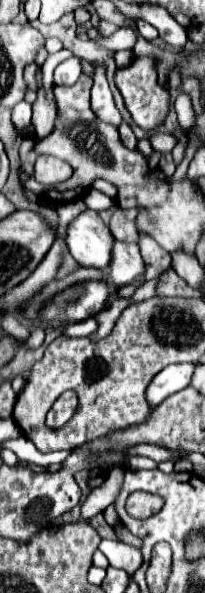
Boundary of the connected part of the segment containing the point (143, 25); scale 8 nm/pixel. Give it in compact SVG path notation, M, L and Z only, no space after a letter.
M139 21L139 23L137 23L137 31L139 31L139 35L141 35L143 39L147 39L147 41L153 41L153 39L159 37L159 31L157 31L153 25L149 25L147 21Z

